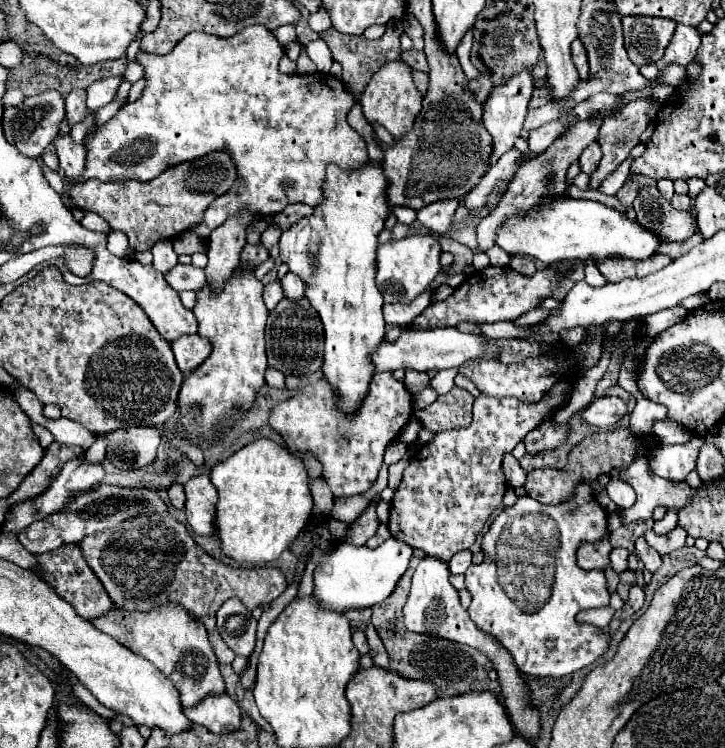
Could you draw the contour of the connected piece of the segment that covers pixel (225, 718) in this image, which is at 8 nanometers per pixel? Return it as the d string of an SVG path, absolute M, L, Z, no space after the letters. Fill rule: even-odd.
M226 692L208 696L192 708L184 708L184 714L188 716L188 720L206 726L210 732L230 732L238 728L242 720L242 712L236 700L232 700Z

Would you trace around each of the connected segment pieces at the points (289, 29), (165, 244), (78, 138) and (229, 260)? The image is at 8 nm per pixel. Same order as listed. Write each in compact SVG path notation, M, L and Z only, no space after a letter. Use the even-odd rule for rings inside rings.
M290 24L276 28L276 30L274 30L274 36L276 36L276 40L278 40L278 42L280 42L284 48L286 48L286 46L292 42L298 42L296 32L294 32L294 26L290 26Z
M160 240L160 242L152 248L152 254L154 254L152 266L154 266L156 270L160 270L160 272L168 272L170 268L174 268L174 264L178 264L178 256L176 256L170 240Z
M88 110L86 118L71 127L70 136L72 140L78 144L83 143L86 134L90 132L90 128L92 128L92 124L94 124L94 120L96 120L96 112L94 112L94 110Z
M240 210L236 216L230 216L222 226L210 234L208 248L208 266L204 268L210 286L218 292L224 280L234 272L240 262L242 244L246 244L246 228L254 222L250 210Z

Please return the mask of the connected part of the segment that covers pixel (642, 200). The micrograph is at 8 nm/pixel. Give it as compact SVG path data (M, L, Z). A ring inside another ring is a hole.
M654 186L640 192L634 200L634 210L638 224L664 242L688 240L696 230L692 216L688 212L674 210Z

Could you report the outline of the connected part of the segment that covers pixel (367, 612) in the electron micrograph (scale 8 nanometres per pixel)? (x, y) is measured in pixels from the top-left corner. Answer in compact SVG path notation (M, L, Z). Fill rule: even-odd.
M356 608L356 610L346 610L346 618L352 622L370 622L372 610L370 608Z

